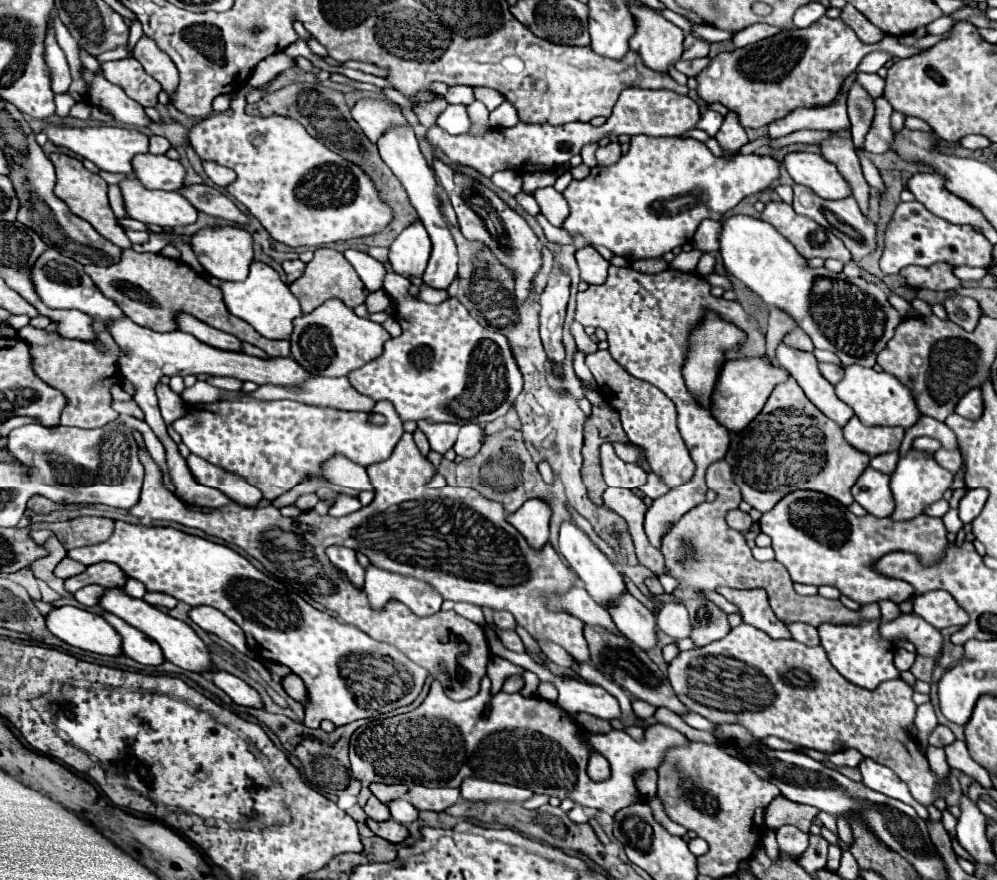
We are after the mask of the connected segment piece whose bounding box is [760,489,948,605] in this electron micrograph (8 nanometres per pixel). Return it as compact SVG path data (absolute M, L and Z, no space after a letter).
M806 489L784 495L774 509L760 517L760 529L772 537L776 561L788 569L792 581L816 587L832 585L860 605L876 603L880 599L902 603L904 599L912 597L910 583L878 575L872 569L872 563L878 557L890 551L908 551L918 555L924 567L930 567L938 563L948 549L948 531L940 517L920 515L904 523L878 519L874 515L856 517L836 499Z

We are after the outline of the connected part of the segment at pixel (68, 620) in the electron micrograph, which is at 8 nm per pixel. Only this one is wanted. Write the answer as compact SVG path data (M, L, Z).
M54 607L46 615L46 627L58 639L72 647L98 653L98 655L120 655L120 637L104 617L84 607Z

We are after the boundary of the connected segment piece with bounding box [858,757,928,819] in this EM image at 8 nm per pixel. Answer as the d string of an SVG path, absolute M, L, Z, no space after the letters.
M868 757L862 759L858 767L860 767L860 771L862 771L862 781L864 781L866 785L870 785L870 789L878 789L880 793L884 793L884 795L888 795L888 797L894 797L894 799L898 799L898 801L904 801L904 803L912 805L922 819L928 817L928 809L922 807L918 801L914 801L914 797L910 795L908 787L902 783L900 777L896 777L896 775L892 773L890 767L884 767L884 765L876 763L874 759L868 759Z

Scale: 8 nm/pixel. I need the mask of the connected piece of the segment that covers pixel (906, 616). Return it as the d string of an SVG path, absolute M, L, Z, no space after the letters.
M900 613L892 621L880 621L880 637L886 641L910 641L916 653L936 657L942 651L940 631L916 613Z

